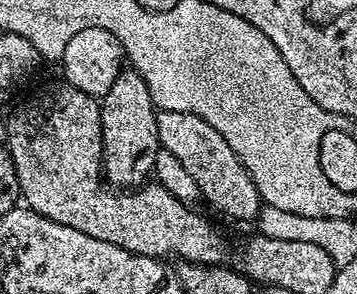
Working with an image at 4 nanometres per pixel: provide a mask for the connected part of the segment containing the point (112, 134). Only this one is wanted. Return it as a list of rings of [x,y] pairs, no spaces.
[[[135,72],[121,73],[100,102],[100,145],[102,147],[102,174],[113,187],[139,188],[149,181],[156,169],[156,153],[160,151],[157,111],[144,79]]]

